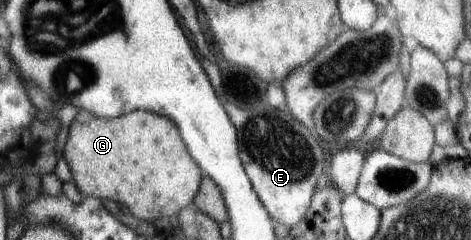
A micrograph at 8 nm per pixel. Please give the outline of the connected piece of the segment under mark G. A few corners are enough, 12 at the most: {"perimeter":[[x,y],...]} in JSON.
{"perimeter":[[79,110],[62,155],[83,192],[152,223],[204,172],[158,112]]}

